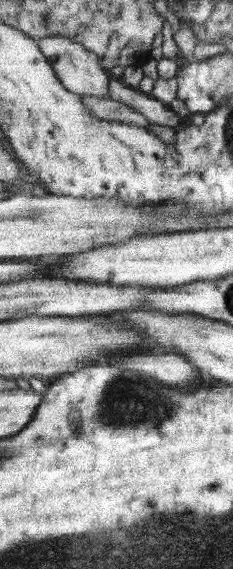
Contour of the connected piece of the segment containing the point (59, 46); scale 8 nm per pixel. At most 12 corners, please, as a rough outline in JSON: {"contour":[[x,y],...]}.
{"contour":[[66,36],[38,40],[74,94],[111,98],[112,76]]}

